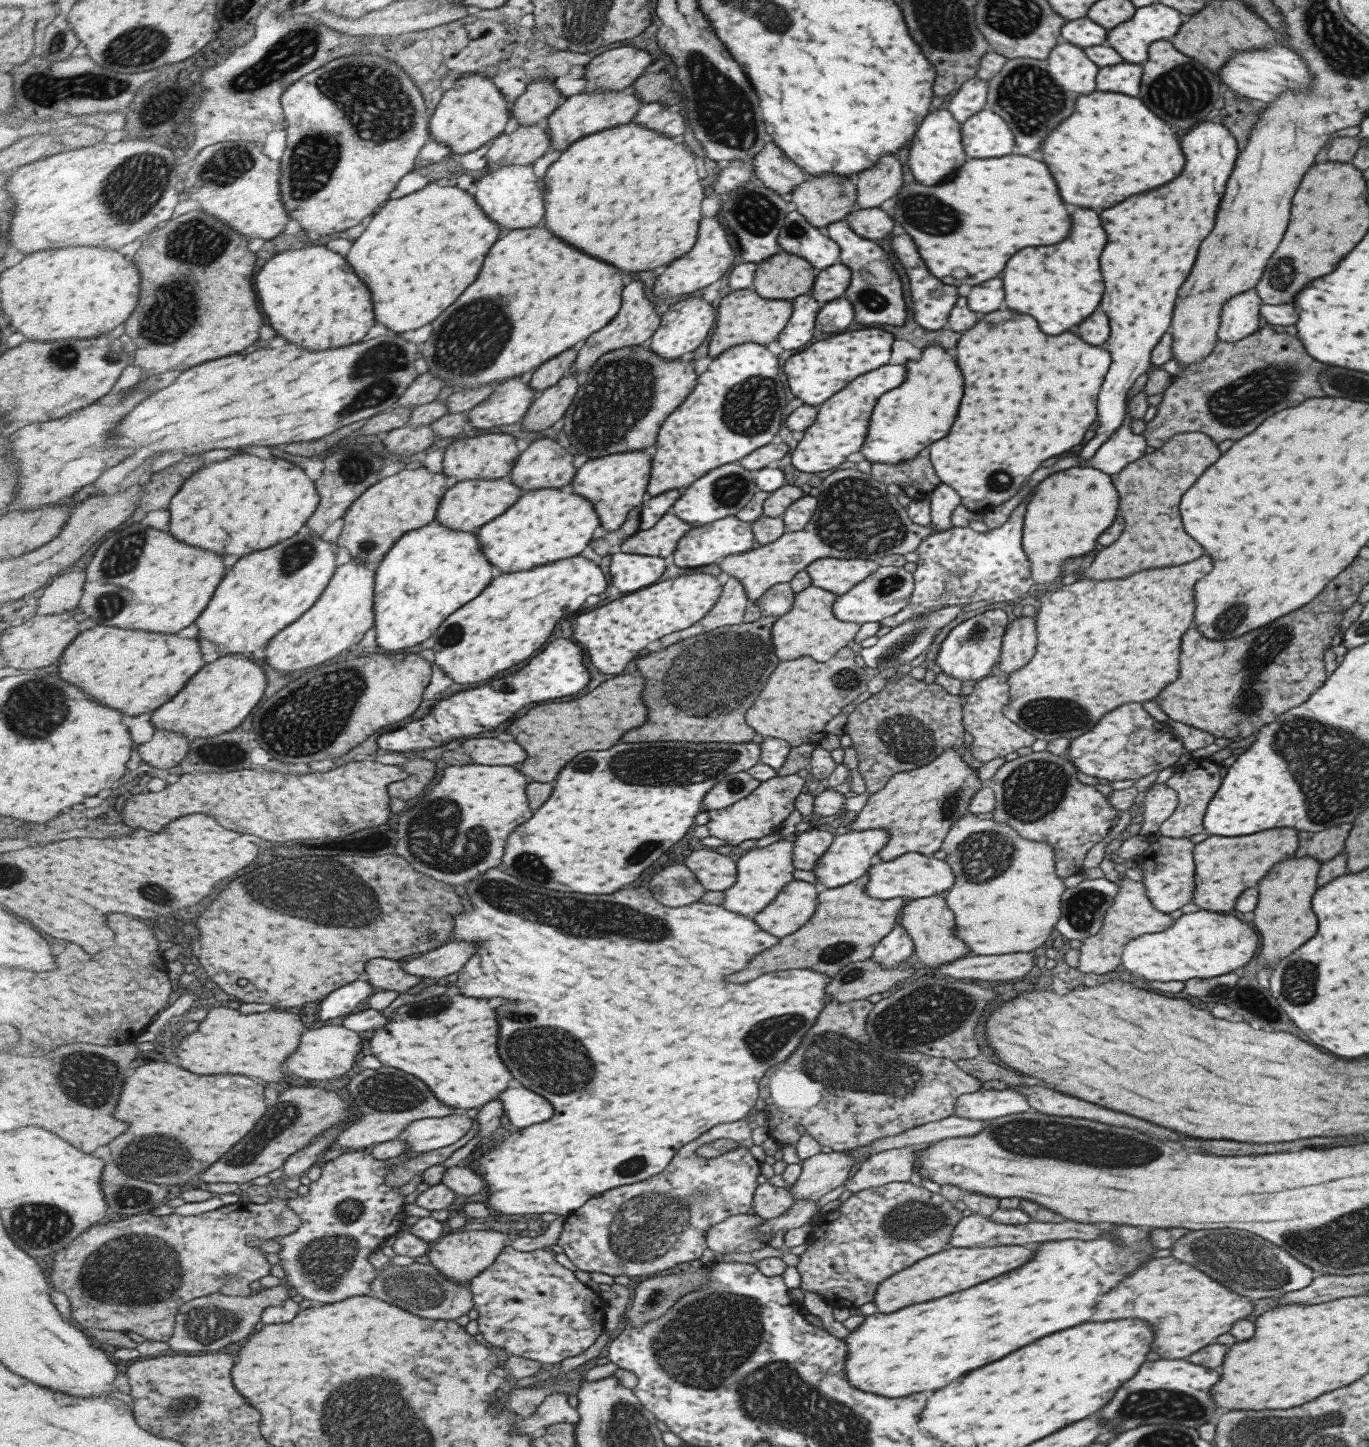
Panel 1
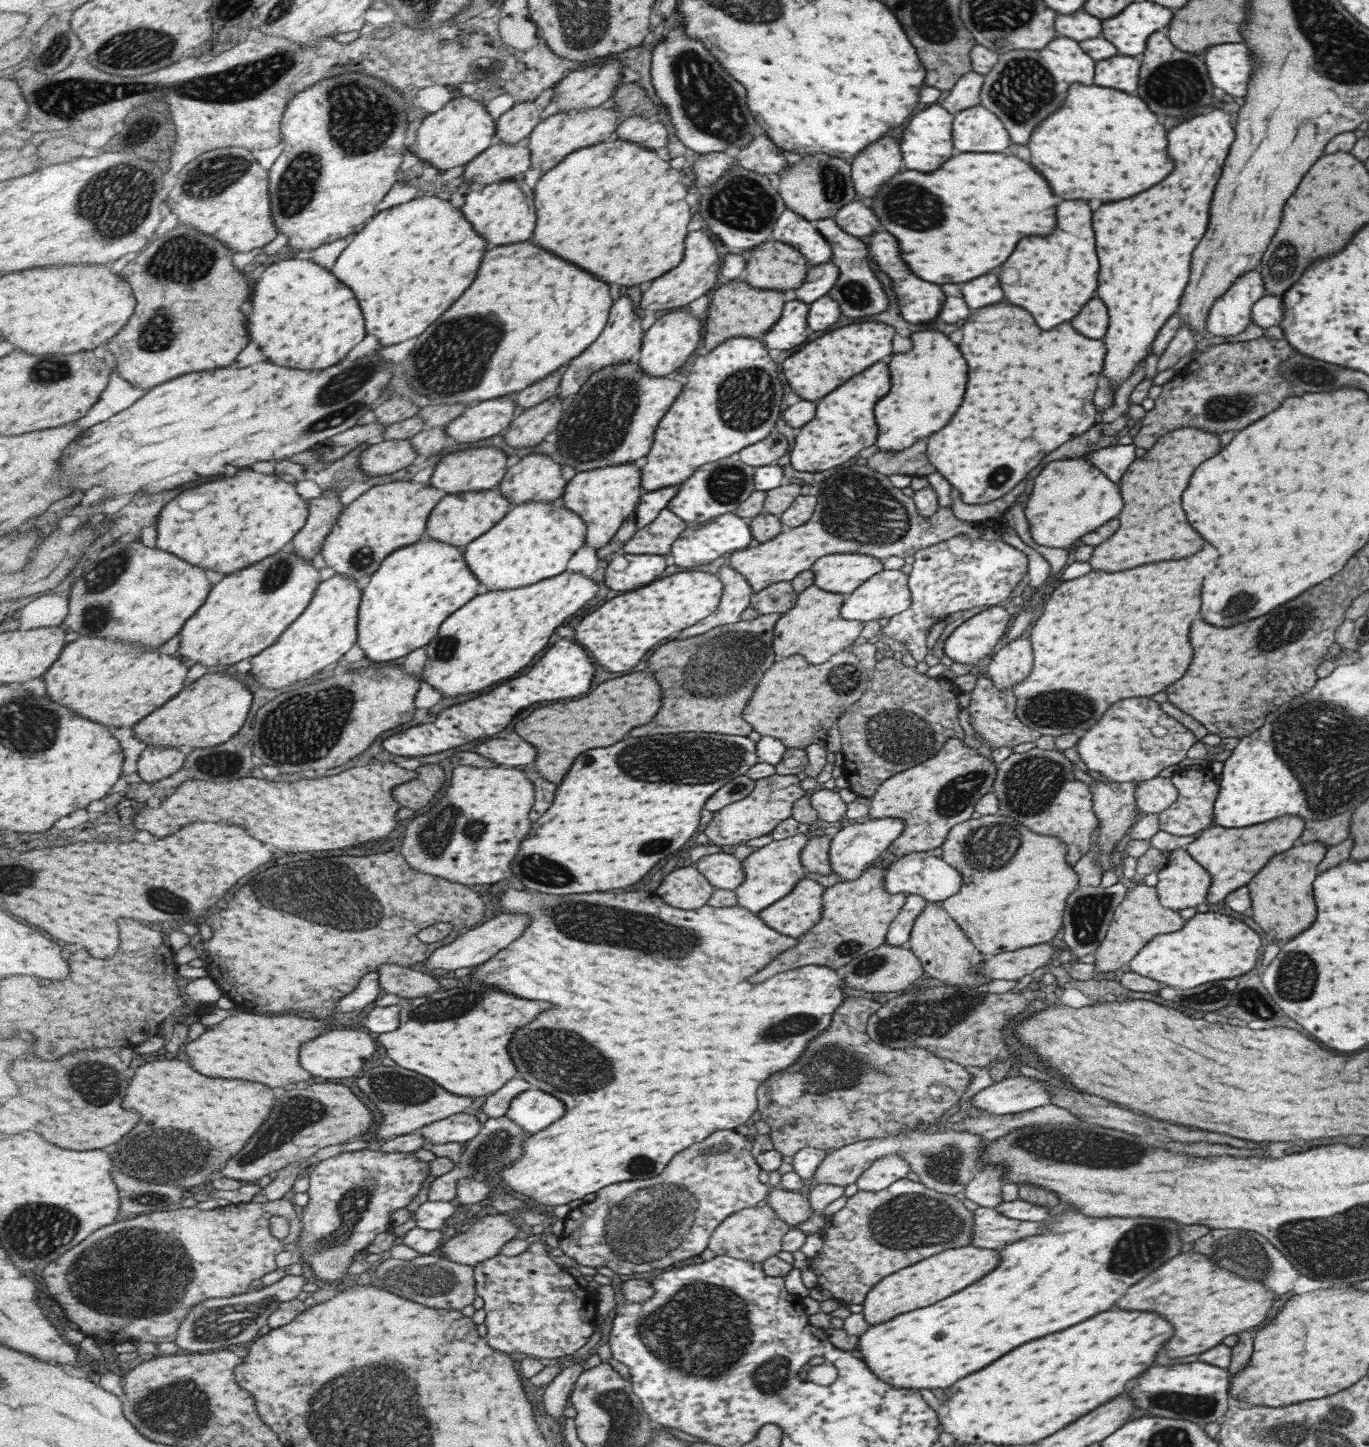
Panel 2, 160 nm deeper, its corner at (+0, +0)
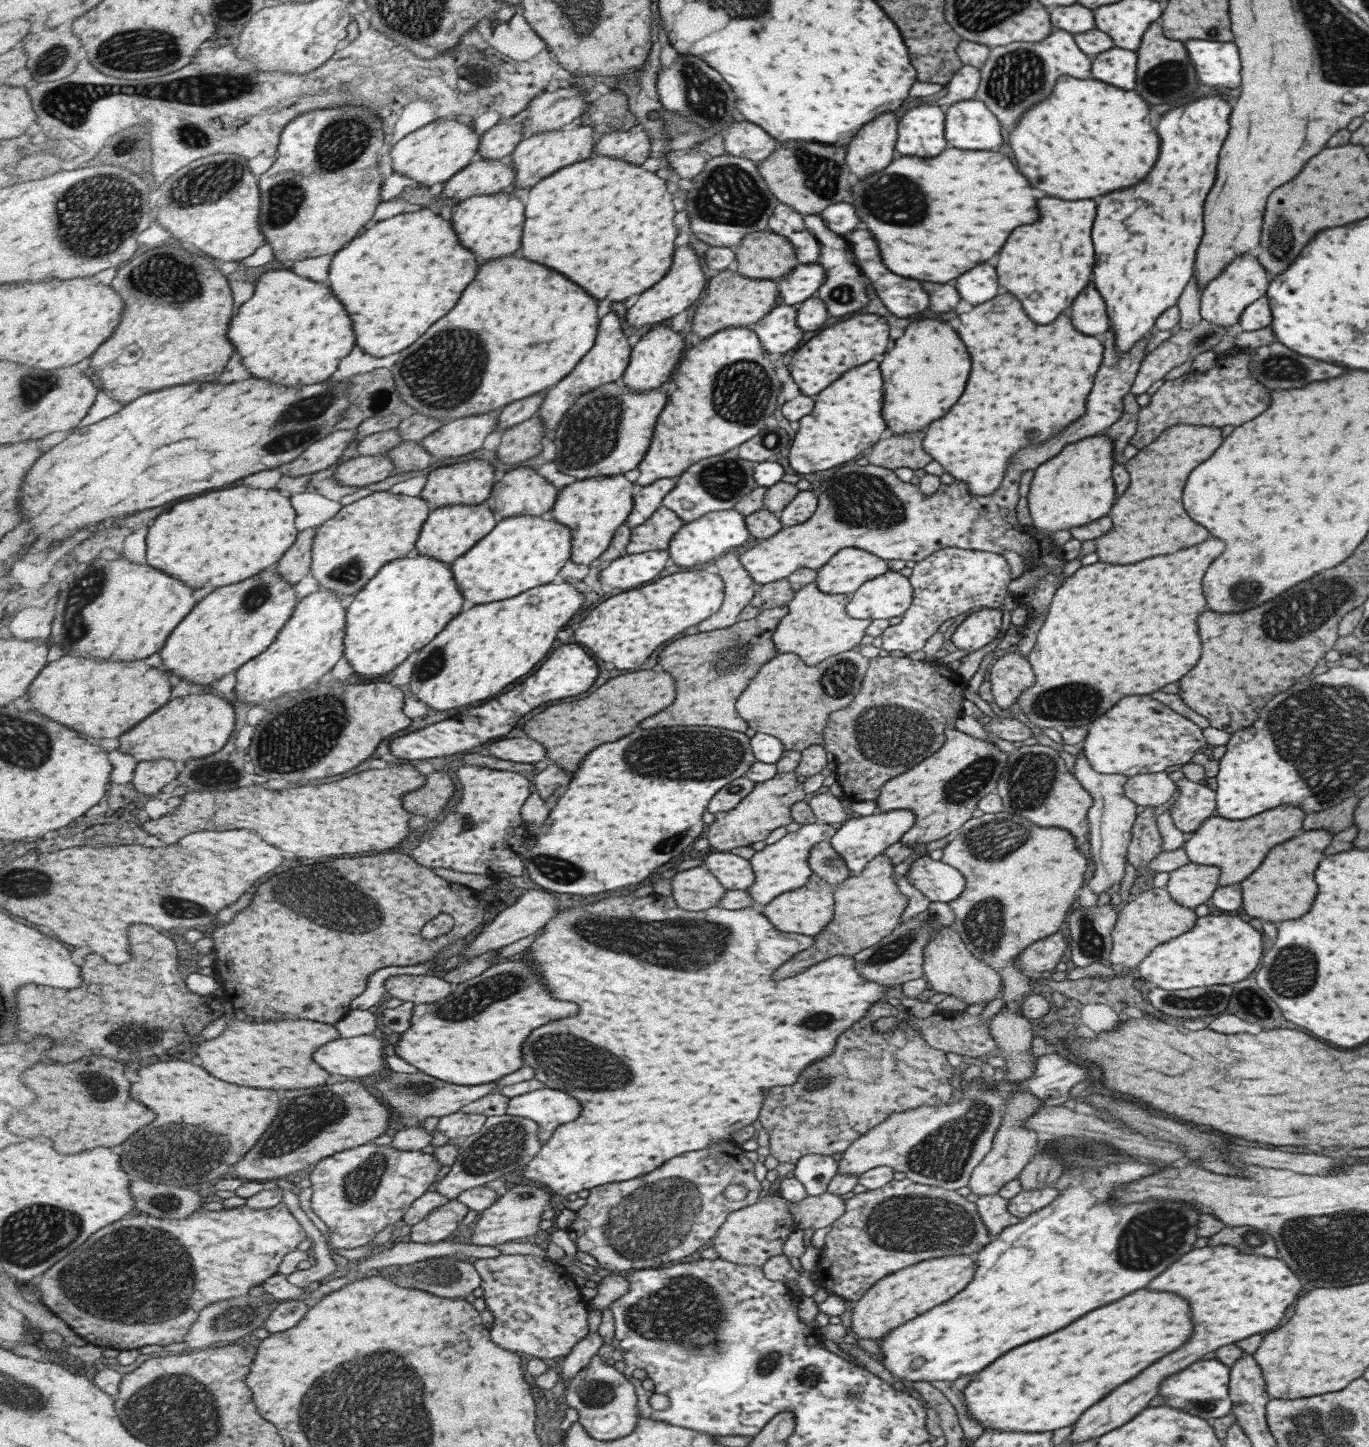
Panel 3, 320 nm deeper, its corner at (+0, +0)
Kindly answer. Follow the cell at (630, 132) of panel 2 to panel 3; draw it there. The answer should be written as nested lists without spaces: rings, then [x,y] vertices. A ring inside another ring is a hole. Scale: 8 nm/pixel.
[[[643,130],[637,133],[629,131],[613,132],[599,136],[594,154],[607,154],[611,158],[620,158],[627,162],[643,164],[651,157],[652,144],[657,141],[647,136]]]

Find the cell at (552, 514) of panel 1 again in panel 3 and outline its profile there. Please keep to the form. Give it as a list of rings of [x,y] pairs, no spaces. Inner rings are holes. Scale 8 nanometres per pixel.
[[[523,514],[509,518],[499,518],[495,529],[480,540],[468,553],[452,563],[452,571],[460,590],[463,590],[465,601],[469,606],[493,603],[515,598],[531,589],[553,583],[561,569],[572,558],[572,530],[557,519],[543,520],[539,516]]]

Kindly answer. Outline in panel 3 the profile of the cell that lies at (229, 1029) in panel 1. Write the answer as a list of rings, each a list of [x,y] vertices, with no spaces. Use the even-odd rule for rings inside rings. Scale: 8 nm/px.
[[[231,1020],[229,1024],[231,1026],[219,1038],[209,1040],[197,1048],[197,1054],[203,1060],[203,1066],[213,1076],[239,1086],[257,1086],[257,1088],[271,1088],[271,1090],[313,1088],[313,1086],[327,1084],[327,1080],[331,1078],[331,1074],[313,1060],[313,1054],[327,1042],[333,1042],[342,1037],[336,1025],[313,1022],[313,1020],[293,1020],[293,1022],[283,1020],[283,1022],[269,1022],[269,1024],[249,1024],[249,1022]]]

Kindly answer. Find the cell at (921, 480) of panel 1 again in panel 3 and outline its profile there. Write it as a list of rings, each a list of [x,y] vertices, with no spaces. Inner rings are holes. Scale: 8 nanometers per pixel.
[[[919,430],[879,440],[869,448],[869,452],[863,458],[869,464],[892,471],[901,467],[911,470],[923,469],[931,462],[931,458],[922,449],[924,436],[925,433]]]

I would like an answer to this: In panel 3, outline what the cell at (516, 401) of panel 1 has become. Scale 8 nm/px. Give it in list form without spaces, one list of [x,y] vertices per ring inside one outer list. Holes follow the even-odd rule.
[[[499,411],[486,412],[485,414],[475,414],[466,416],[453,422],[445,423],[439,430],[433,432],[422,440],[422,445],[434,457],[434,461],[447,460],[447,458],[459,458],[471,452],[477,452],[483,448],[487,436],[495,432],[499,426]]]

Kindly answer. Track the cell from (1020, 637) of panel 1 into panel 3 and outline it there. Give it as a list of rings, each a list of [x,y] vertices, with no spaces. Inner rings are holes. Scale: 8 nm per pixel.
[[[1017,651],[999,652],[991,662],[987,678],[992,701],[1003,710],[1014,705],[1020,692],[1029,688],[1034,681],[1029,661]]]

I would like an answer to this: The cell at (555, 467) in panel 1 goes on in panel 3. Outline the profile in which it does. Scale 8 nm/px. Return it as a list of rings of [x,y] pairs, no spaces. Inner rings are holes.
[[[517,467],[505,473],[503,478],[496,482],[492,496],[487,501],[495,509],[495,514],[502,519],[523,514],[541,516],[552,510],[559,496],[560,490],[539,471],[529,467]]]

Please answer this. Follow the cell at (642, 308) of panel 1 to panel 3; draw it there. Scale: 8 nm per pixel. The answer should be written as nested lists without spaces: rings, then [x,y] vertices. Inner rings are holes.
[[[613,312],[607,313],[600,320],[600,333],[597,336],[596,346],[592,348],[592,353],[584,357],[576,366],[576,369],[547,394],[541,408],[538,410],[537,415],[544,420],[546,430],[549,432],[555,431],[569,409],[583,395],[610,382],[619,381],[631,362],[632,354],[633,347],[629,344],[629,338],[623,332],[621,318]]]

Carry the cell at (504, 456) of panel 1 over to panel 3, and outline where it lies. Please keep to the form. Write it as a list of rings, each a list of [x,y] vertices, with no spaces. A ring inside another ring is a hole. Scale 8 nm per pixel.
[[[470,460],[431,471],[420,497],[428,499],[433,509],[454,504],[481,504],[491,498],[495,484],[495,468],[489,462]]]

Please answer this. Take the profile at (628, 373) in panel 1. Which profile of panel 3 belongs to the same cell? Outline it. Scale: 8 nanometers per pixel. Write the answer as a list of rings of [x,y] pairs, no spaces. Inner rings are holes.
[[[622,378],[583,395],[555,430],[553,442],[556,457],[553,461],[561,472],[574,476],[577,480],[625,474],[635,470],[644,461],[659,414],[663,412],[667,402],[669,396],[661,388],[645,394],[635,394]]]

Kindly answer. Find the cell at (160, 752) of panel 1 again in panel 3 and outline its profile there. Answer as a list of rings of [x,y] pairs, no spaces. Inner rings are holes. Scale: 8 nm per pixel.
[[[168,758],[139,762],[132,783],[140,793],[158,795],[179,776],[180,769],[180,763]]]

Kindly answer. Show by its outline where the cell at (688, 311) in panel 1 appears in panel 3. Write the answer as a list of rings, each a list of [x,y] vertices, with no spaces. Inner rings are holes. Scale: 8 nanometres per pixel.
[[[659,326],[653,328],[653,331],[642,333],[640,341],[633,347],[631,362],[622,377],[623,382],[635,392],[659,389],[672,378],[672,374],[683,362],[686,346],[683,334],[679,330],[671,330],[670,326]]]

